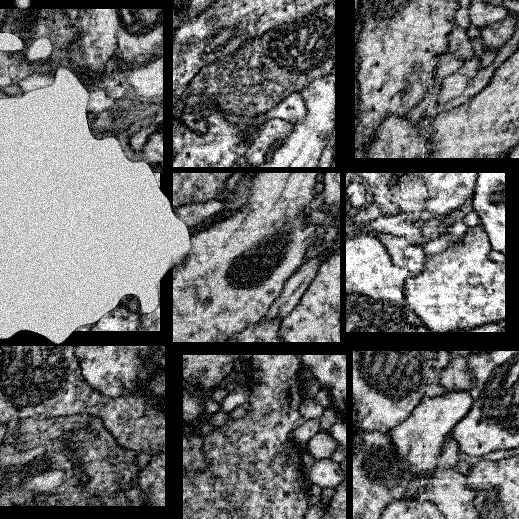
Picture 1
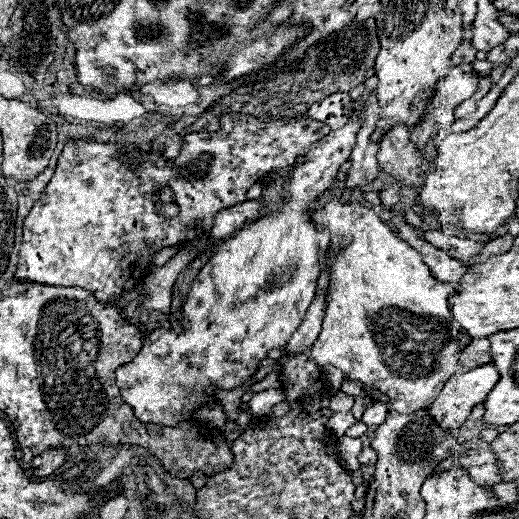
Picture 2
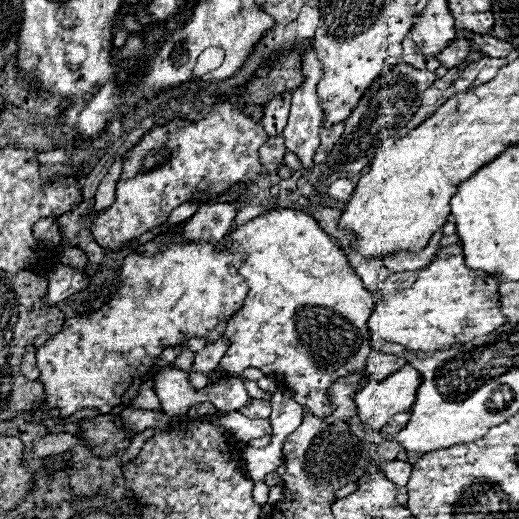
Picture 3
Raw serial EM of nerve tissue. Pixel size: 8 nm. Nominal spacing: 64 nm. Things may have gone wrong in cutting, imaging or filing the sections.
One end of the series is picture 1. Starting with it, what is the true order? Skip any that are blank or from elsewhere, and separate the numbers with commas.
1, 2, 3

